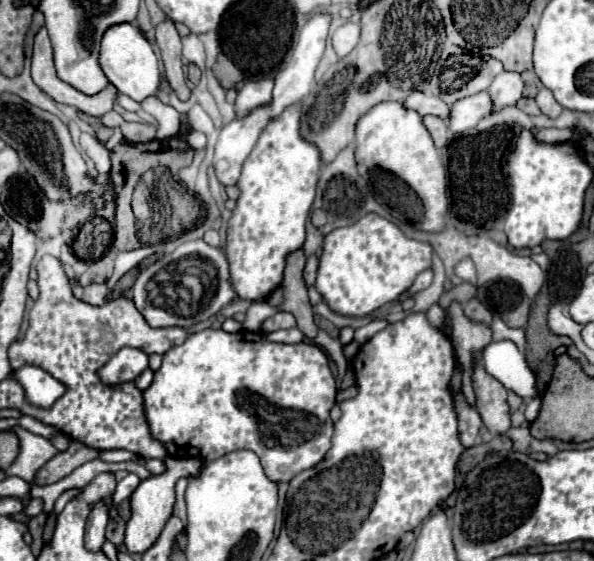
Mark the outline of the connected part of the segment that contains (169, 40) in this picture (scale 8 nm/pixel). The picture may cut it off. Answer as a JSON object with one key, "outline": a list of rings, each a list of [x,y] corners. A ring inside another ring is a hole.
{"outline":[[[165,21],[157,25],[157,45],[161,49],[161,59],[165,65],[165,75],[171,89],[177,93],[181,101],[191,97],[191,89],[187,85],[187,75],[183,73],[181,63],[181,37],[173,25],[173,21]]]}

